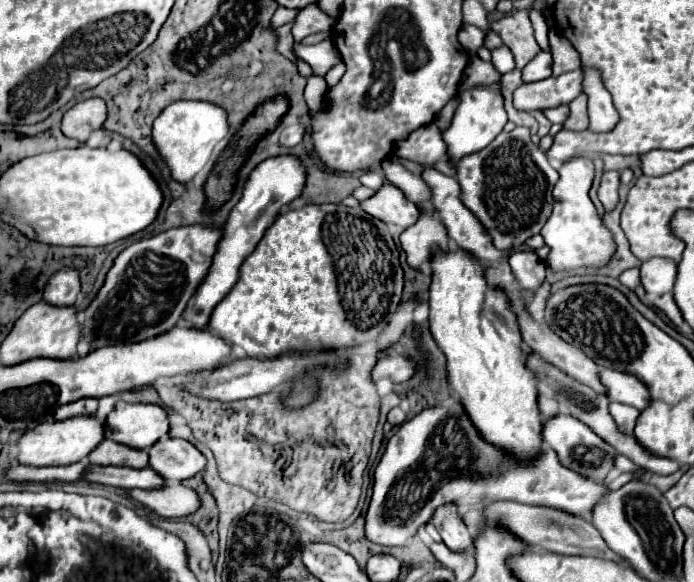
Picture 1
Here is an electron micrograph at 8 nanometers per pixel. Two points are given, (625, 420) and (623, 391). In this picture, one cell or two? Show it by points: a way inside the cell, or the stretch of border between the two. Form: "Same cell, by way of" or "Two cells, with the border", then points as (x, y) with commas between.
Two cells, with the border (609, 401), (619, 402), (620, 404), (627, 404), (628, 406), (633, 406), (634, 408), (637, 408), (639, 411), (641, 411)

